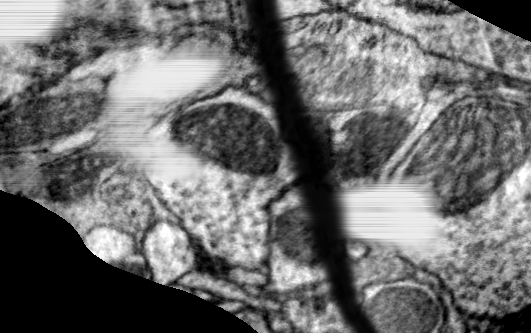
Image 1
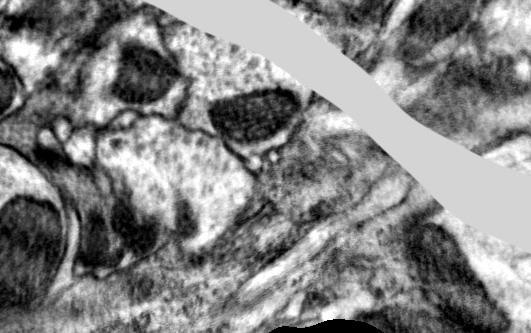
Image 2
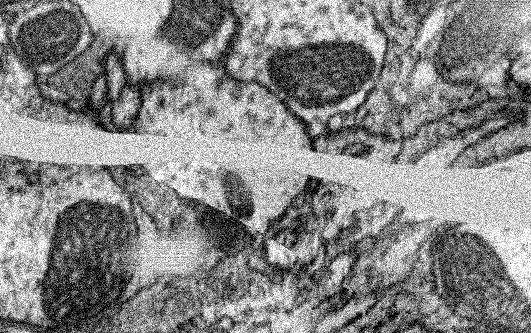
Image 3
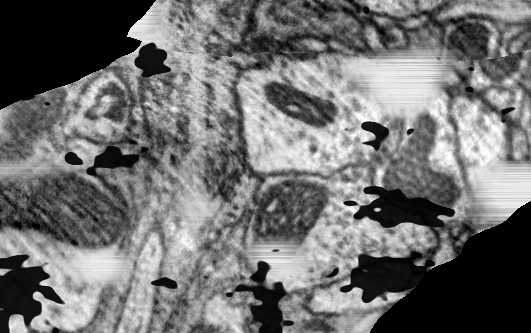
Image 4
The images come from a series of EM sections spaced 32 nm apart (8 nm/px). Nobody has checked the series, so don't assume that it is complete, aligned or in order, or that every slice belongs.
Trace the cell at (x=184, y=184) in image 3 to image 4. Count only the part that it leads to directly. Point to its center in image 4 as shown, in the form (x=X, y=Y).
(x=323, y=117)

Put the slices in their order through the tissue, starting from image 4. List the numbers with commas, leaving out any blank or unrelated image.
4, 3, 2, 1

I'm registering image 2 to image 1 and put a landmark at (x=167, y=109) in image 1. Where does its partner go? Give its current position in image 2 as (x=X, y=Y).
(x=310, y=109)

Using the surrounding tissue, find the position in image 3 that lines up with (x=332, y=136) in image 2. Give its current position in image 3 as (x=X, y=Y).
(x=397, y=110)

